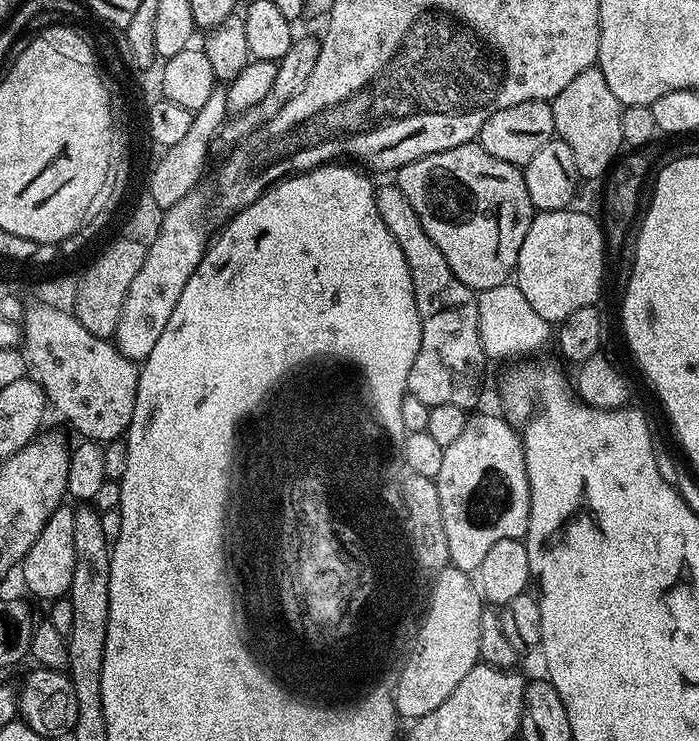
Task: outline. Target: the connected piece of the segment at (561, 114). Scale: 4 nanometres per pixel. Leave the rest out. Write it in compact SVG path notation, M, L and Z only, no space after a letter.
M599 67L582 70L582 74L578 74L578 78L574 78L574 82L570 82L570 86L566 86L566 90L562 90L562 94L554 97L550 103L556 136L570 146L570 154L574 154L574 166L578 166L580 177L585 181L595 176L603 177L615 165L625 143L620 117L622 106L618 98L614 98L610 86L606 86L606 78Z

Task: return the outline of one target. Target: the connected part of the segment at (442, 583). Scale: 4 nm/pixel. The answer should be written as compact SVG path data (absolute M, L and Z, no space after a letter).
M446 567L441 572L435 573L436 585L431 585L428 610L424 617L424 623L420 626L420 634L416 637L416 643L408 657L406 666L402 670L402 678L396 687L396 715L408 719L408 722L415 722L430 710L438 710L450 694L454 694L454 686L470 674L470 670L480 660L478 642L480 641L480 614L482 611L482 596L477 585L470 581L469 573L458 570L454 567Z

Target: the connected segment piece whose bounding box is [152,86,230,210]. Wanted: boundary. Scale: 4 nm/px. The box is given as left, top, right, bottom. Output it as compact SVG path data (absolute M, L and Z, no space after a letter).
M217 86L214 94L197 112L193 112L190 130L186 130L185 136L180 141L172 145L167 152L163 153L164 163L157 167L156 177L153 181L152 191L155 200L158 201L163 210L174 206L176 202L182 202L186 194L197 191L200 175L204 172L204 167L208 164L208 151L212 148L212 143L216 140L216 135L220 132L220 127L229 119L230 113L226 106L227 87Z

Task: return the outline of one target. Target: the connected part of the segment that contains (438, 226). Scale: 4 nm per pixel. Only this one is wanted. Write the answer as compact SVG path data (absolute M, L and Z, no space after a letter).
M473 142L402 166L394 183L414 206L430 242L442 250L450 270L458 274L458 282L466 282L479 294L513 279L518 250L534 215L526 178L517 165L486 154L479 142Z

